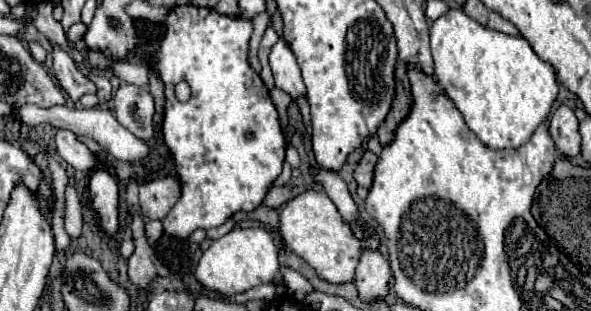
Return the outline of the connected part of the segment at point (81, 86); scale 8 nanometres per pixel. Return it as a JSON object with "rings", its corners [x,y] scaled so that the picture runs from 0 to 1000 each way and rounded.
{"rings":[[[91,148],[91,238],[122,328],[132,328],[146,296],[162,296],[159,264],[152,264],[142,238],[135,238],[122,186],[95,148]]]}

